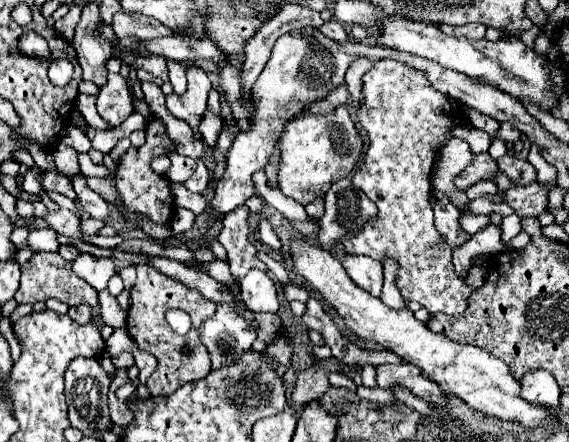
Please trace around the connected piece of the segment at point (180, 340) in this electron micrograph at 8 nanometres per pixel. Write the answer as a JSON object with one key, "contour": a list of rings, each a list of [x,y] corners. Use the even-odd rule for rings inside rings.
{"contour":[[[146,264],[136,266],[138,278],[132,288],[130,296],[130,308],[128,308],[128,318],[126,318],[126,328],[136,346],[144,352],[150,352],[156,356],[158,366],[148,378],[146,386],[152,396],[168,396],[176,392],[182,384],[190,380],[200,380],[210,372],[210,354],[200,342],[198,328],[200,324],[210,318],[216,312],[216,306],[210,304],[199,292],[192,290],[178,280],[170,280],[168,276],[162,276],[160,272],[154,272],[154,268],[146,268]],[[172,308],[184,310],[192,318],[192,330],[183,336],[176,334],[170,324],[166,322],[166,312]],[[184,347],[189,347],[189,352],[182,351]],[[172,380],[172,382],[166,382]]]}

